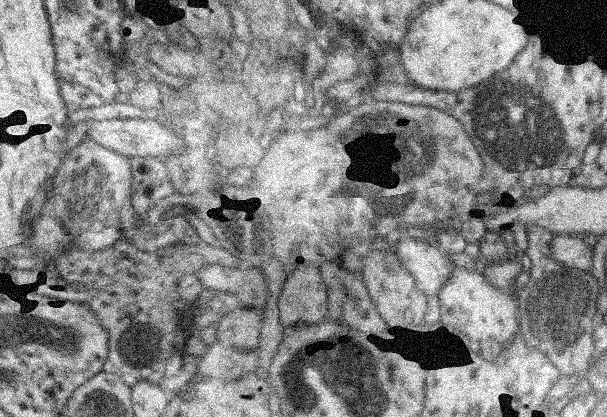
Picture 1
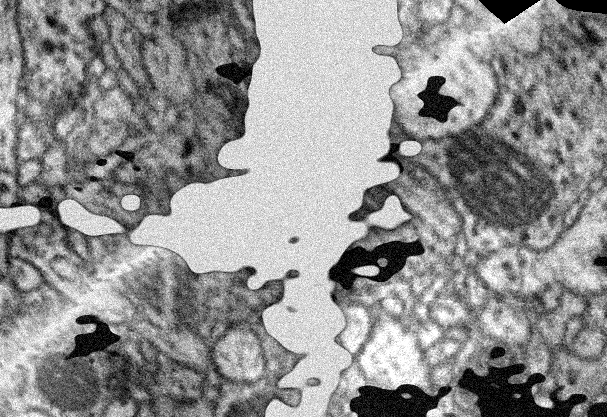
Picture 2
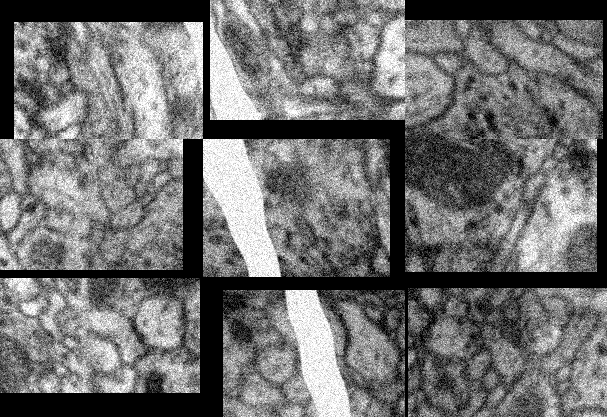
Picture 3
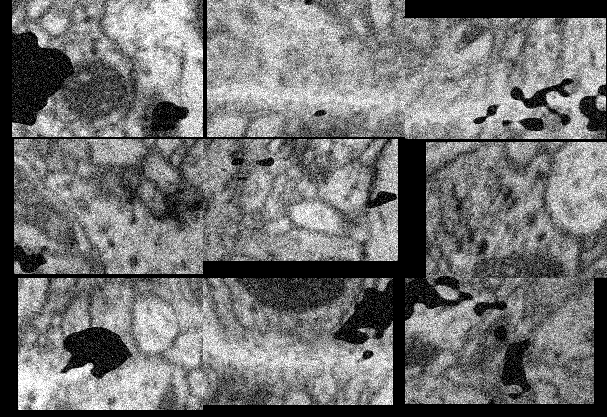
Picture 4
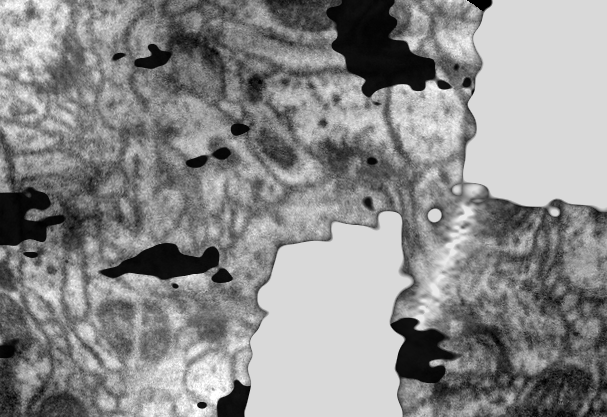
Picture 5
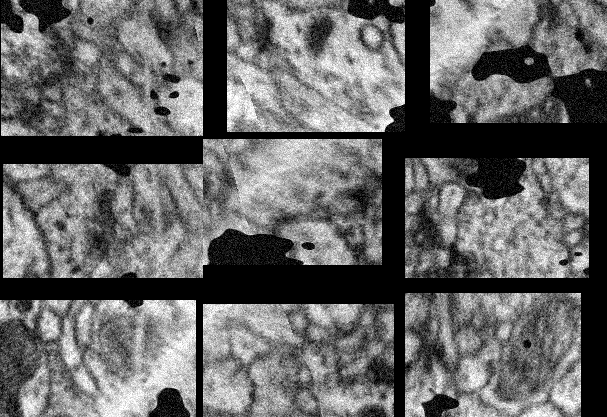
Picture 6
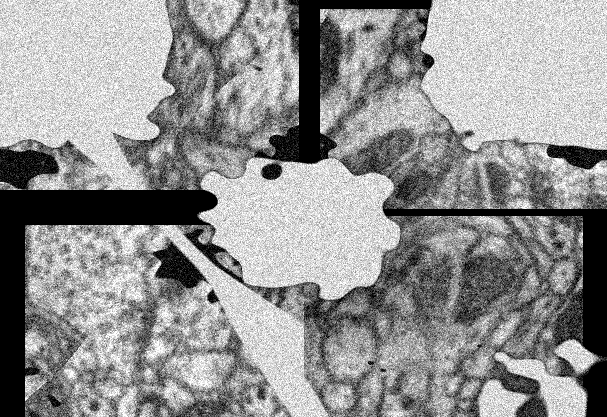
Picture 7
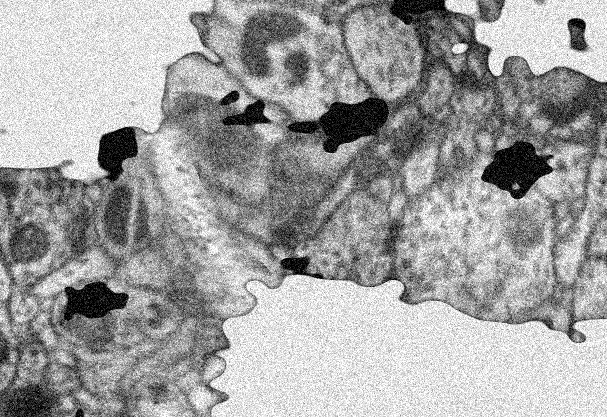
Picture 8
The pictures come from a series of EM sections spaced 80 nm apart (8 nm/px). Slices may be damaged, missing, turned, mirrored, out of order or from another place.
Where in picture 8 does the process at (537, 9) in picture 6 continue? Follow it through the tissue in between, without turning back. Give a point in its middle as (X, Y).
(441, 84)

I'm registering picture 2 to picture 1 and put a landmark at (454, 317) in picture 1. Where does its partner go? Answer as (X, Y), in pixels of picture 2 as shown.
(376, 376)

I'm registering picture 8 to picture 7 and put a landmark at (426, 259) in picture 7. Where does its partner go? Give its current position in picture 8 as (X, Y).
(151, 311)

